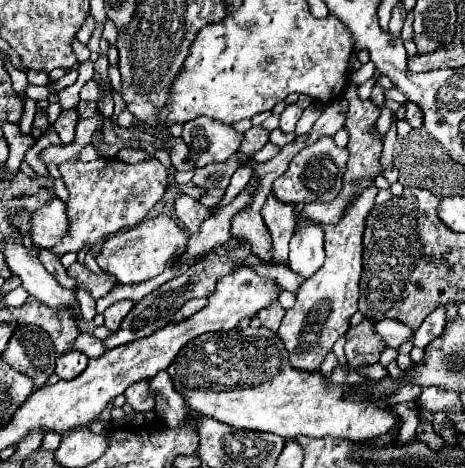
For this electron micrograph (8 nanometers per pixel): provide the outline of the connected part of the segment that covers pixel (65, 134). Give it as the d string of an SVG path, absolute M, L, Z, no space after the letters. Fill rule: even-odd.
M64 109L53 124L55 131L60 137L60 145L68 145L74 141L77 117L76 109Z

